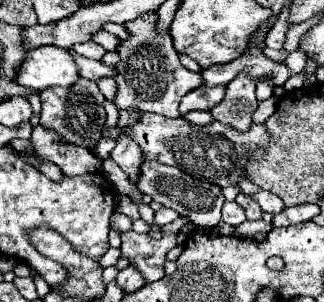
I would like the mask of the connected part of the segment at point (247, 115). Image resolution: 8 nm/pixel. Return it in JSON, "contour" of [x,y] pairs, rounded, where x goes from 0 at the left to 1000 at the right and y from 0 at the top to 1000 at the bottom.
{"contour":[[[741,245],[698,285],[698,318],[654,364],[654,384],[710,424],[728,424],[735,437],[765,437],[790,358],[796,338],[784,258]]]}

